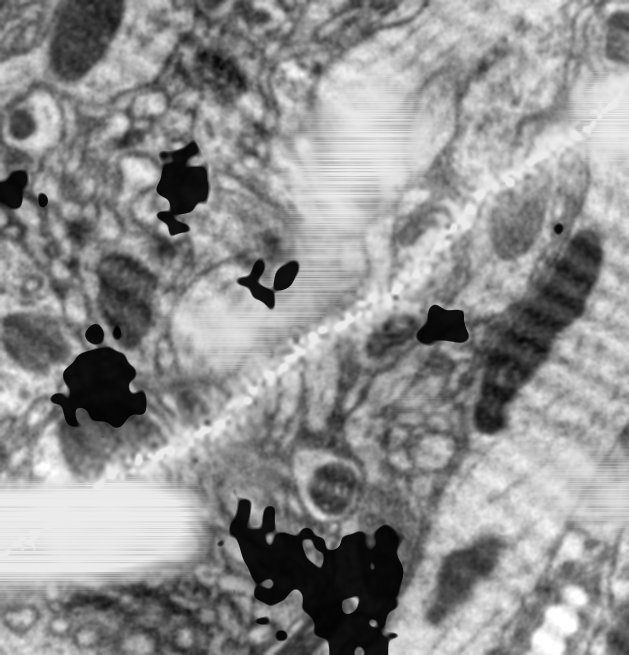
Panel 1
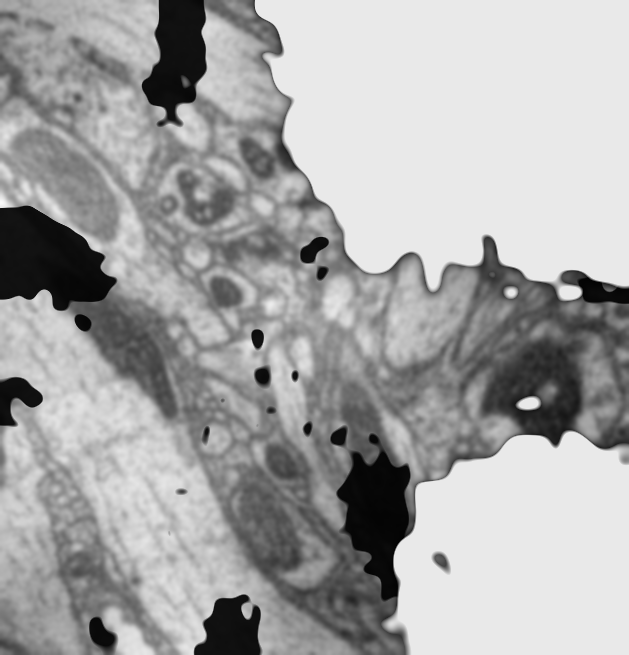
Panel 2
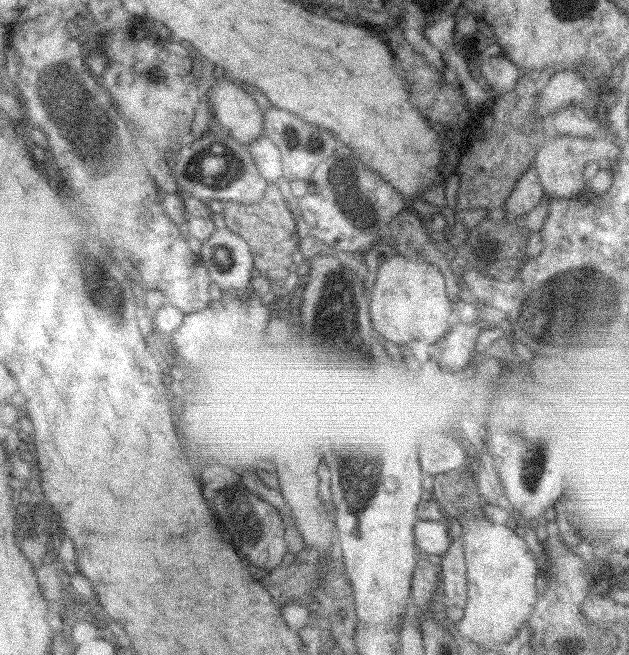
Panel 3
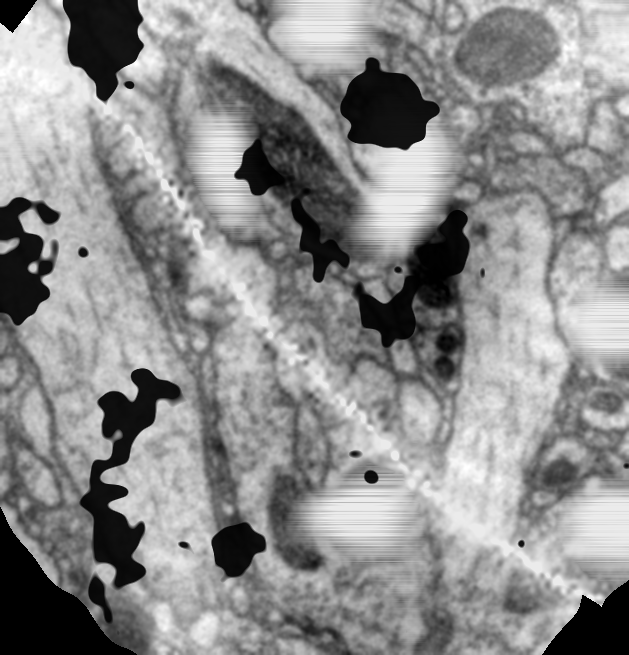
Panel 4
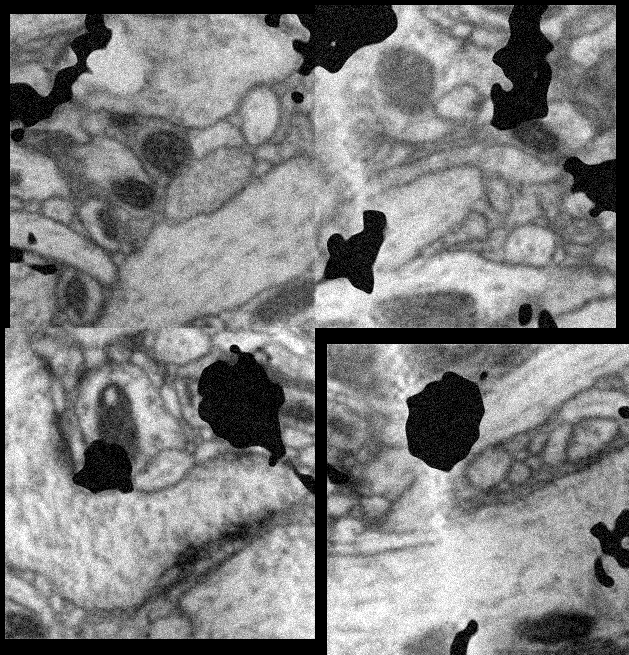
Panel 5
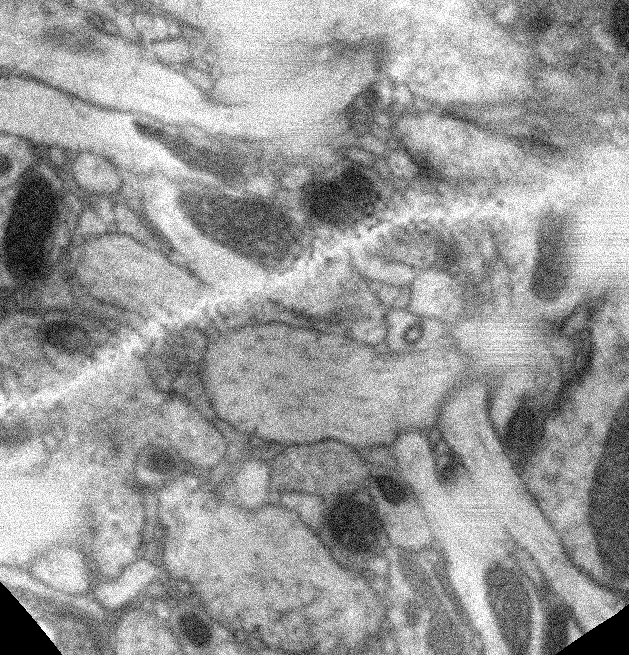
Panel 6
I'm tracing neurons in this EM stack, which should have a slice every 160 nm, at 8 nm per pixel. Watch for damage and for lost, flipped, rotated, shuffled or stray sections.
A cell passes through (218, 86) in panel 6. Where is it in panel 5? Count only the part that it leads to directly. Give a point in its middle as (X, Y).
(491, 465)

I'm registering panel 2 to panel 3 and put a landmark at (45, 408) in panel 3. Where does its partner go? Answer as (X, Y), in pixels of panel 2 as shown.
(92, 476)

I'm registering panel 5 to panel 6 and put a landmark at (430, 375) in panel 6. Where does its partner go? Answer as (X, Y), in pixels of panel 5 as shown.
(160, 308)

